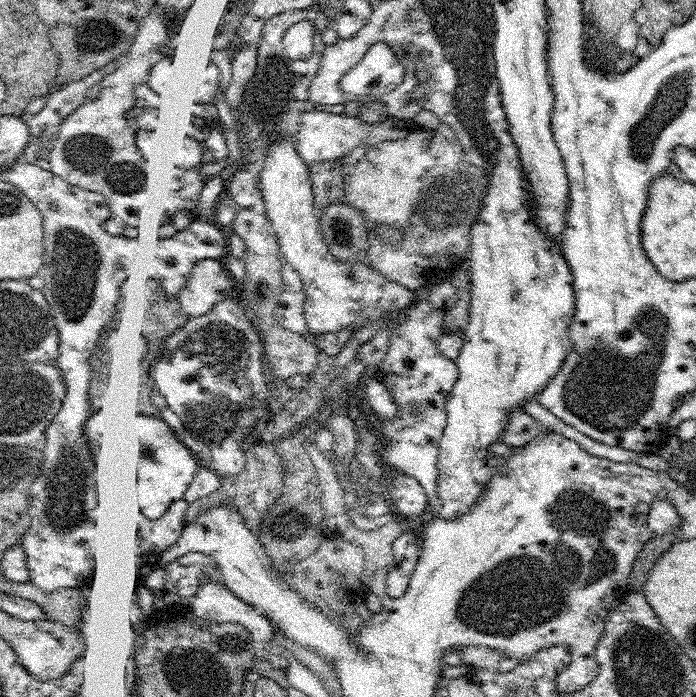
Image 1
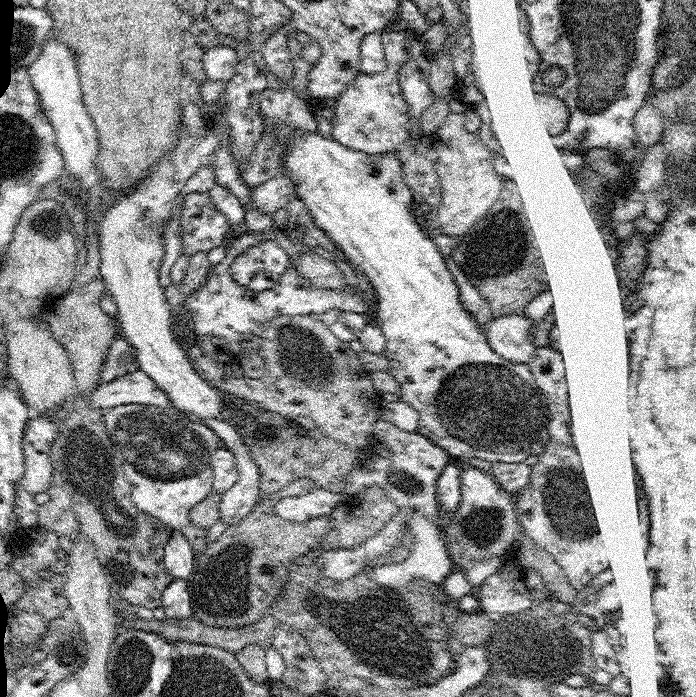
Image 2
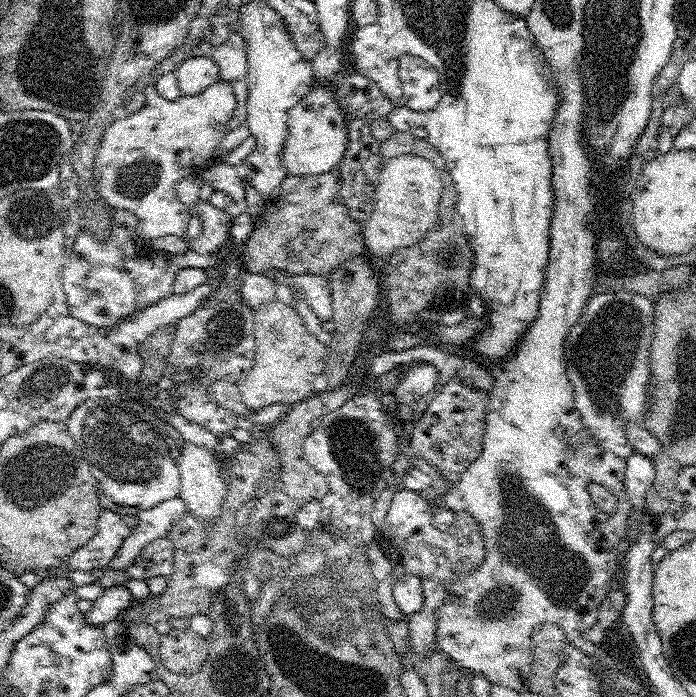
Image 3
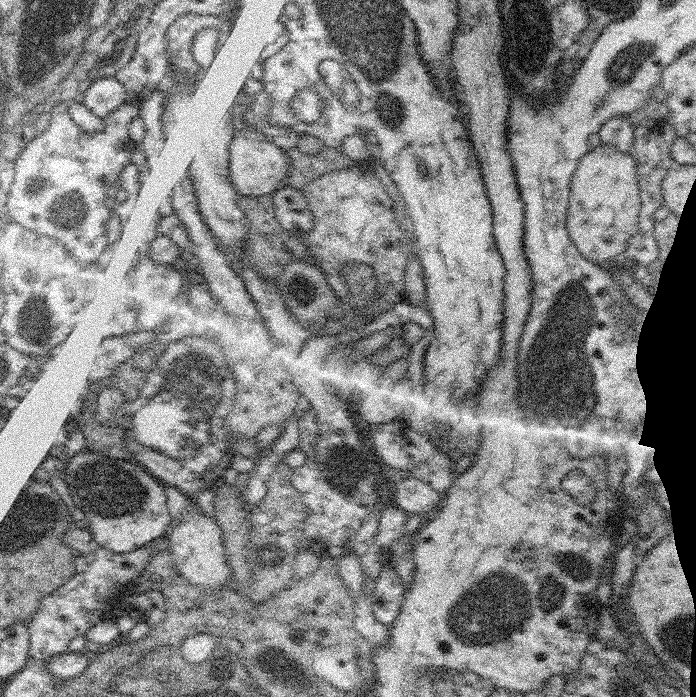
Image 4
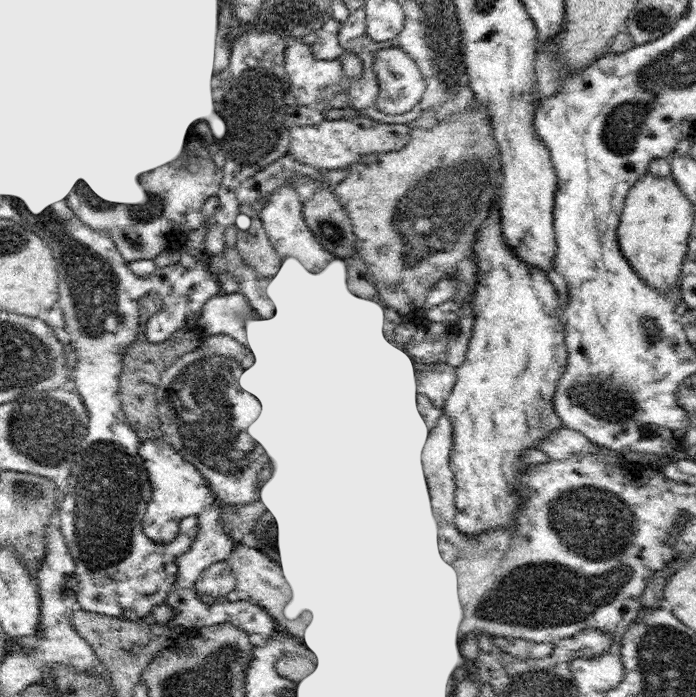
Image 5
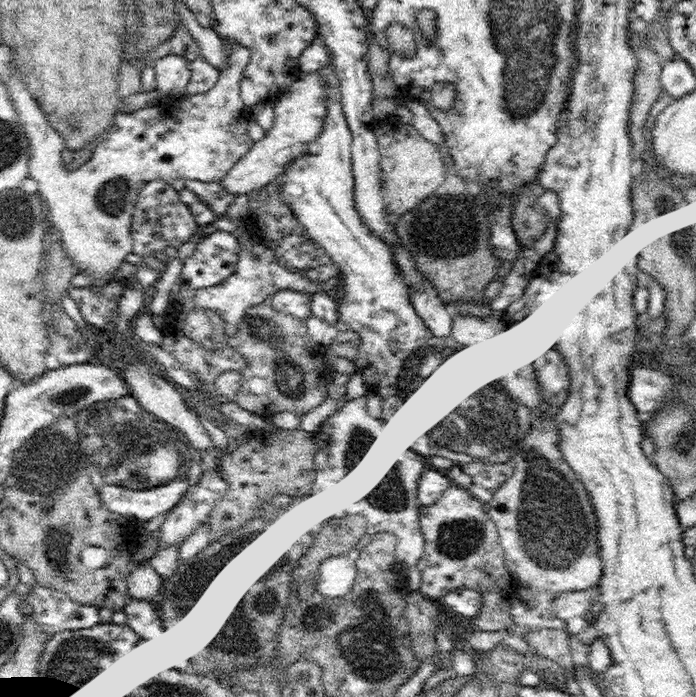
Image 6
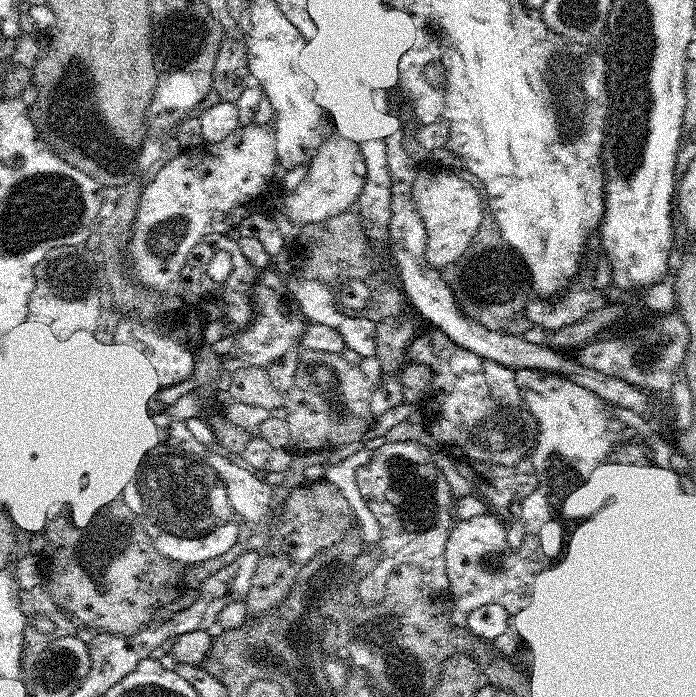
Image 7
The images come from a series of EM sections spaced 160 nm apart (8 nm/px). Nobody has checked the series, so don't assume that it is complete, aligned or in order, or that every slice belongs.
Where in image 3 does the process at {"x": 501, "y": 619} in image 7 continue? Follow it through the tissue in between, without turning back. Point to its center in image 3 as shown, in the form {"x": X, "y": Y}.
{"x": 408, "y": 593}

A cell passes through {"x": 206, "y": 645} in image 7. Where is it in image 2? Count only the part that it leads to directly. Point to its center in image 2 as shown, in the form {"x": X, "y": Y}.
{"x": 179, "y": 557}

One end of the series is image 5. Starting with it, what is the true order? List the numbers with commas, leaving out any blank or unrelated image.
5, 1, 4, 3, 7, 6, 2

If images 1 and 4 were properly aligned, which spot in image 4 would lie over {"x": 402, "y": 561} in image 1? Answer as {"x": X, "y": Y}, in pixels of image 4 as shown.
{"x": 382, "y": 580}

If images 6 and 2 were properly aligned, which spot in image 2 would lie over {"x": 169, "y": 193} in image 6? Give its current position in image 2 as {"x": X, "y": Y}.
{"x": 210, "y": 201}

